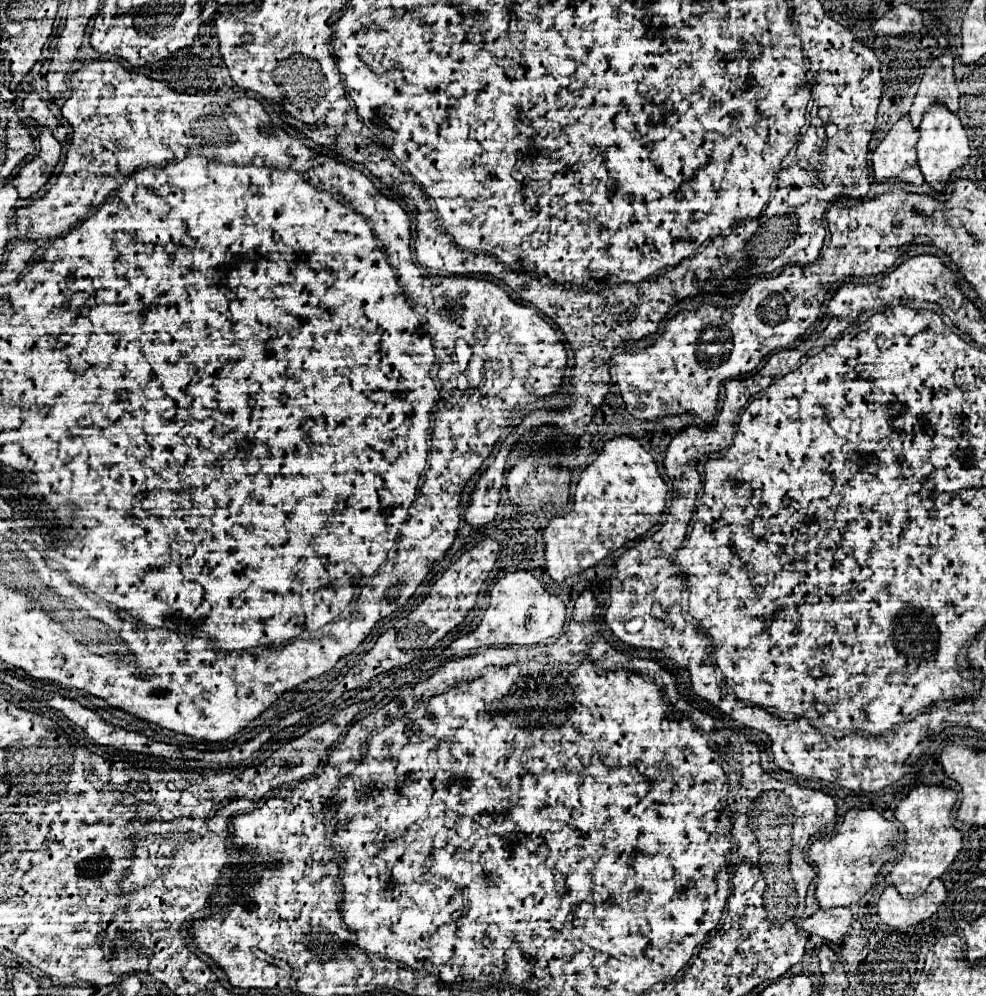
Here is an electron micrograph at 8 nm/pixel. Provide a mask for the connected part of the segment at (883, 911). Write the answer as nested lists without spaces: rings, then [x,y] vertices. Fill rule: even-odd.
[[[889,885],[879,897],[877,915],[885,925],[891,925],[895,929],[909,927],[929,919],[937,911],[937,907],[945,901],[945,897],[947,897],[947,891],[943,889],[935,891],[931,885],[931,889],[927,889],[921,897],[907,901],[897,893],[893,885]]]

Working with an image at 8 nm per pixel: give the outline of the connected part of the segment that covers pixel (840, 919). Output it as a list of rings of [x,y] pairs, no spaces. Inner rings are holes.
[[[835,907],[817,911],[809,919],[803,919],[801,929],[805,929],[811,935],[819,935],[825,941],[837,943],[849,929],[849,923],[851,923],[851,911],[847,907]]]

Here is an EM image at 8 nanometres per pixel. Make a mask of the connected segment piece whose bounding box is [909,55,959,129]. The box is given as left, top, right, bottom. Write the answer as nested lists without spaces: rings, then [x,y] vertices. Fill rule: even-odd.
[[[943,55],[931,63],[931,67],[925,69],[925,75],[919,83],[917,97],[911,107],[911,123],[915,129],[919,129],[923,121],[923,113],[935,105],[947,105],[949,111],[957,113],[959,111],[959,91],[953,75],[953,63],[955,59],[951,55]]]

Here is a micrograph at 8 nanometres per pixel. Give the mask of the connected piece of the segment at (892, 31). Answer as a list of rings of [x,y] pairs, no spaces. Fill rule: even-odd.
[[[899,5],[891,9],[885,17],[873,23],[873,33],[875,37],[905,37],[905,35],[915,35],[923,27],[921,11],[909,7],[909,5]]]

